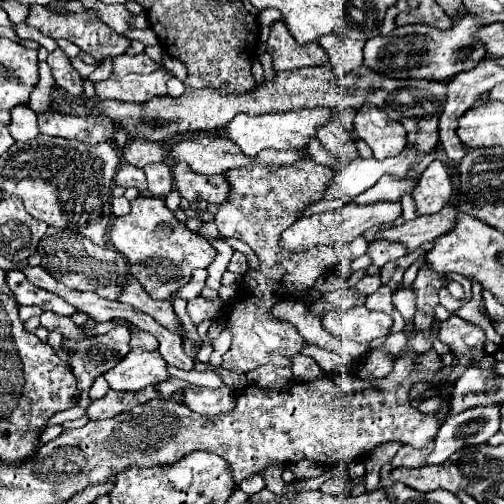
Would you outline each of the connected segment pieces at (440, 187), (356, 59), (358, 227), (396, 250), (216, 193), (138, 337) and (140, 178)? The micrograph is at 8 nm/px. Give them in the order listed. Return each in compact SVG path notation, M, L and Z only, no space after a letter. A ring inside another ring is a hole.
M434 159L426 167L422 179L414 187L412 197L416 201L418 215L432 215L448 203L448 197L452 197L452 183L450 183L448 169L442 161Z
M330 33L330 35L320 37L318 43L326 51L336 77L356 71L362 65L362 49L364 49L366 41L362 41L362 39L354 41L340 33Z
M346 203L340 209L334 211L326 211L320 215L312 215L312 217L302 217L296 223L292 223L282 235L280 235L280 247L284 251L290 253L304 253L306 249L314 249L320 245L334 245L334 243L348 243L352 239L356 239L358 235L362 235L364 231L390 223L396 217L400 217L402 207L400 203L382 203L382 205L352 205Z
M374 241L368 245L366 251L372 259L374 265L384 267L388 261L396 261L400 257L404 257L404 245L396 245L396 243L388 243L388 241Z
M176 163L172 175L176 189L188 201L206 199L208 203L216 203L216 205L226 201L228 183L224 181L224 177L204 177L200 173L192 173L184 163Z
M138 331L138 333L132 333L132 339L130 339L130 347L142 347L142 349L156 349L158 347L158 341L152 333L146 333L146 331Z
M122 163L116 177L114 177L114 183L120 185L120 187L136 187L140 193L146 193L146 181L144 181L144 171L134 167L134 165L128 165L128 163Z

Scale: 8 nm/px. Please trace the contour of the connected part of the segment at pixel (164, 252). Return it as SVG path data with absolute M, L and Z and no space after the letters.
M138 195L132 201L130 213L114 219L110 241L114 249L128 259L130 273L140 281L152 299L170 299L190 281L194 269L208 267L216 257L216 249L196 231L190 231L184 223L180 223L164 205L162 197Z

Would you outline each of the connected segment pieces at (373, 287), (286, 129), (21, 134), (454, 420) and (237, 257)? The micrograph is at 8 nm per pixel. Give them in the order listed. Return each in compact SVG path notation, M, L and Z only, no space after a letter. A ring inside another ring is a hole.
M366 275L356 284L356 288L367 296L373 294L380 286L381 280L379 275Z
M298 109L298 111L288 111L288 113L268 113L268 115L250 115L250 113L238 113L232 121L228 121L222 127L222 133L226 139L236 143L246 155L256 155L262 149L296 149L296 147L306 147L308 139L314 137L316 127L328 123L330 119L330 109Z
M16 105L12 109L10 115L10 133L12 137L18 141L26 141L26 139L34 139L40 129L36 123L36 113L28 107L28 105Z
M502 403L479 405L450 417L440 427L434 441L434 451L428 457L428 465L444 463L450 455L468 445L486 443L500 428L500 407Z
M234 251L232 259L230 259L230 265L228 265L228 269L230 269L230 271L234 271L234 273L240 273L240 275L244 275L244 273L246 273L246 269L248 269L248 265L246 265L246 257L244 257L242 253Z

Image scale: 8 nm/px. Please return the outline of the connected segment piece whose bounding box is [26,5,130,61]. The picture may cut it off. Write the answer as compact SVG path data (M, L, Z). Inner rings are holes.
M30 5L30 19L28 19L26 25L36 27L38 31L42 31L44 35L48 35L48 37L52 37L52 39L68 39L68 41L72 41L72 43L78 45L84 53L92 55L96 61L102 61L102 59L108 57L108 55L110 55L110 57L118 57L118 55L126 53L126 49L130 47L130 39L124 37L124 35L120 35L120 33L116 33L116 31L112 31L106 23L102 23L100 17L98 17L98 13L96 13L94 9L84 9L82 13L50 13L50 17L48 17L46 7ZM32 11L34 11L34 15L36 15L36 11L38 11L38 15L44 15L44 19L50 19L50 21L34 23L34 21L32 21Z

